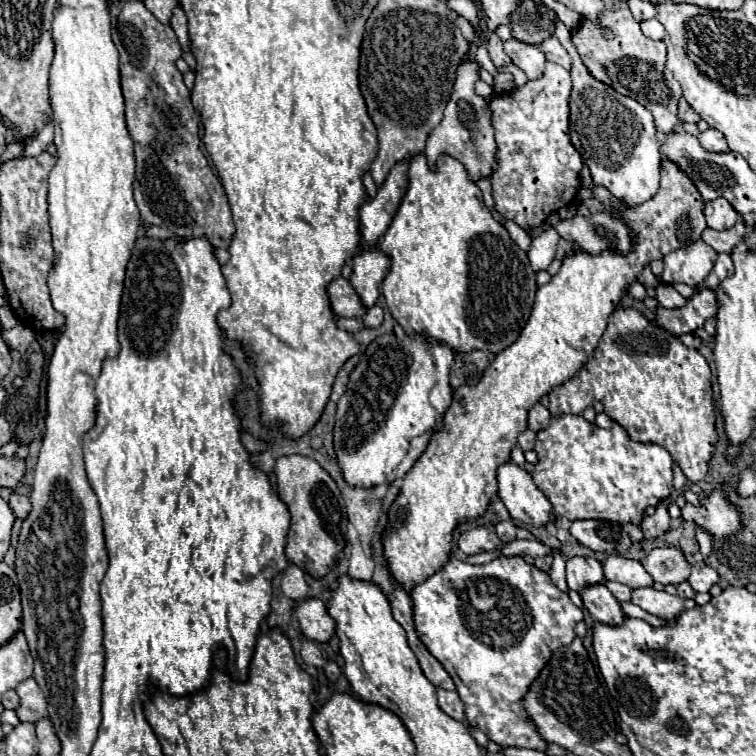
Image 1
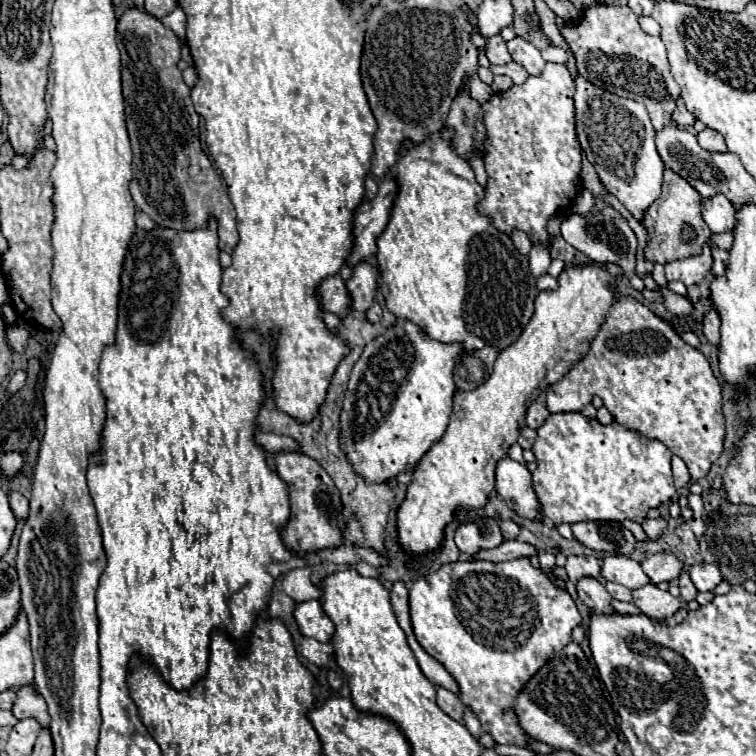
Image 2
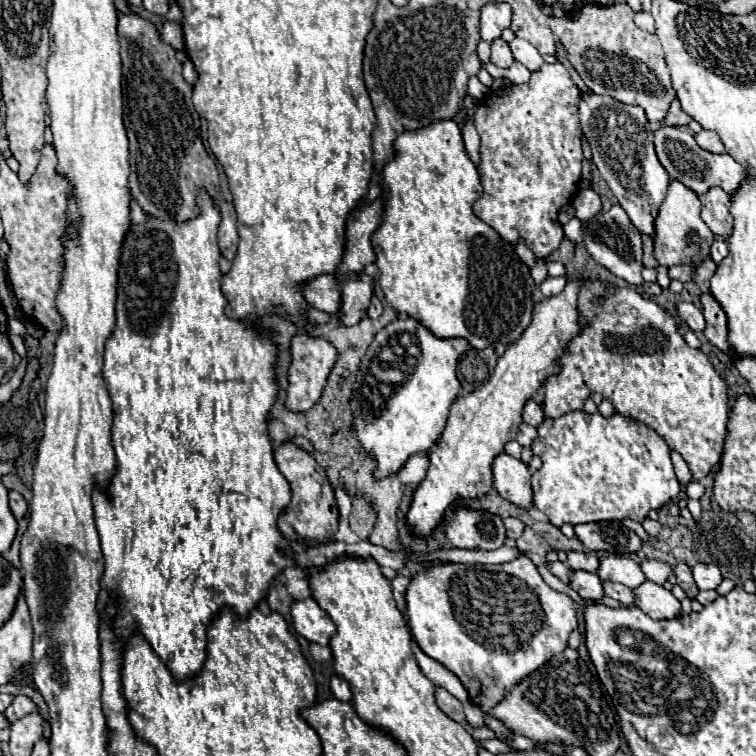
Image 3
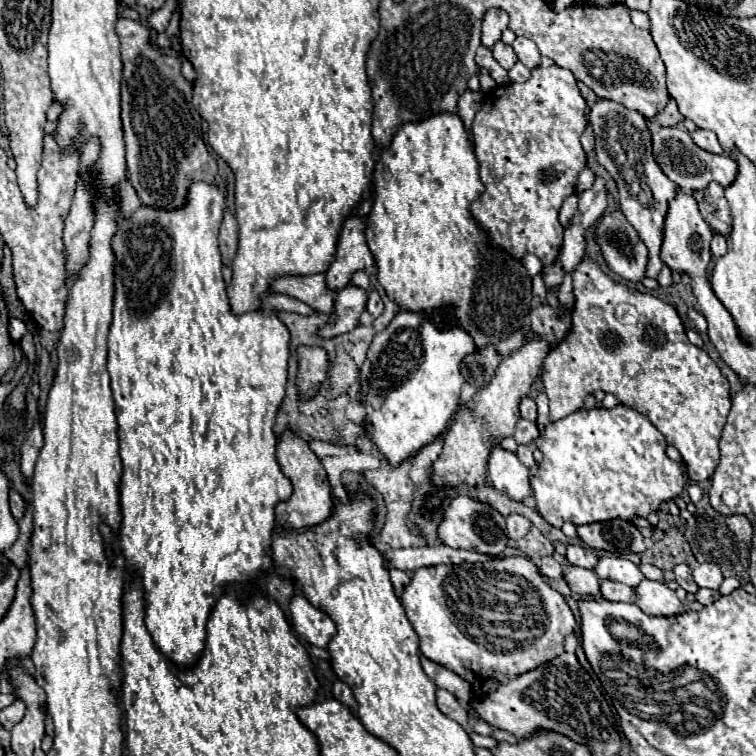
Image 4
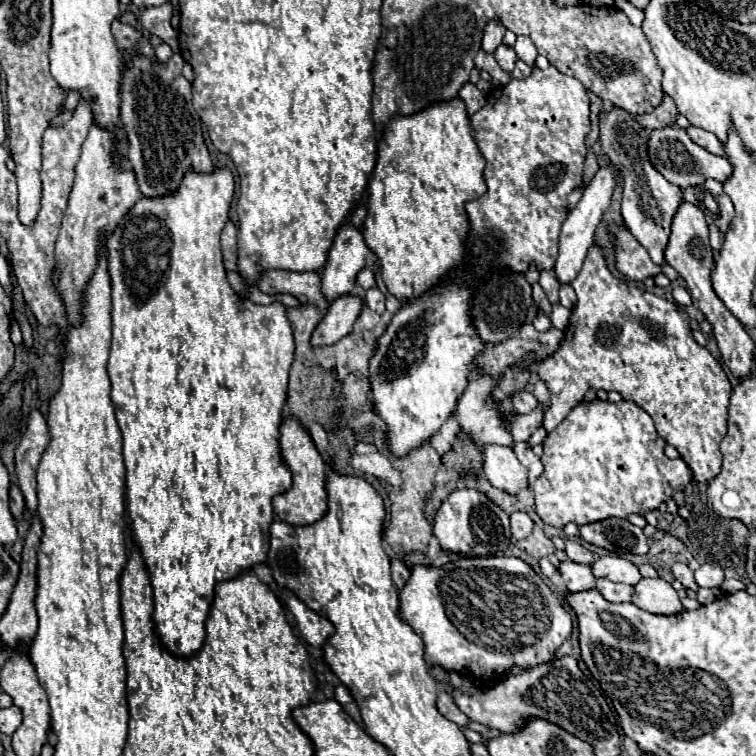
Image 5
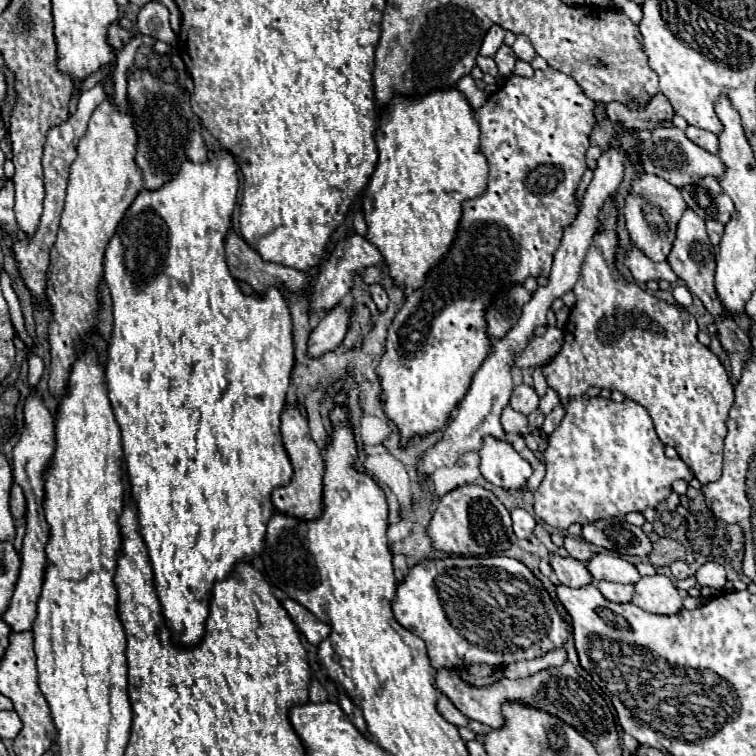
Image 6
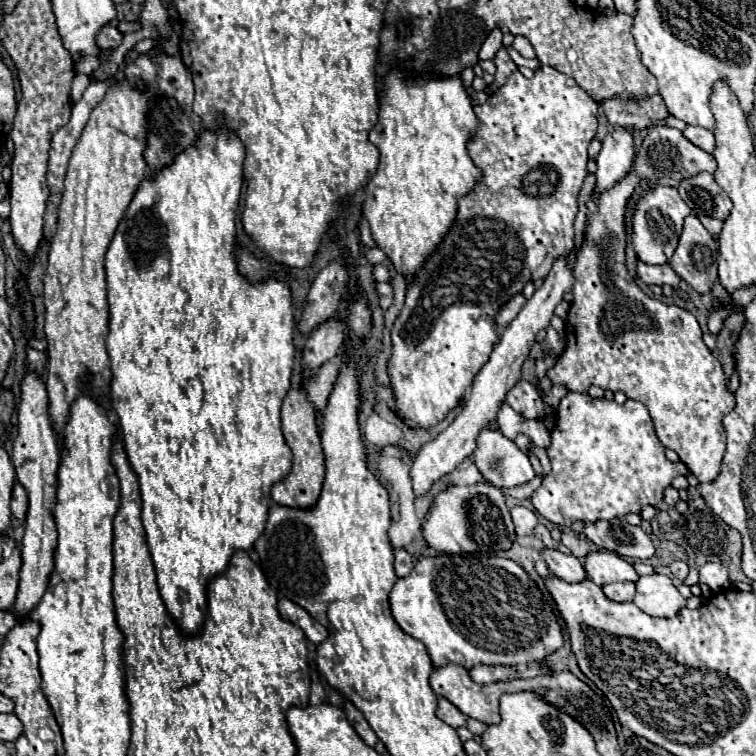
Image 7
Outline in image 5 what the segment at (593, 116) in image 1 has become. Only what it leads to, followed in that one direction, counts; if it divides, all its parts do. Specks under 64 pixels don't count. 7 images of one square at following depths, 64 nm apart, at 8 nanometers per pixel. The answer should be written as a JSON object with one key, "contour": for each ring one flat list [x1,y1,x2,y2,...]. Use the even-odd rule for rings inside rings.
{"contour":[[614,106,614,108,608,108,608,110,604,110,600,114,600,142,602,142,602,152,606,154,608,162,612,162,620,170,620,176,624,178,622,218,624,218,628,230,648,250,654,264,664,264,664,248,668,246,668,236,670,236,670,228,672,228,672,216,676,214,676,208,680,208,680,204,682,204,682,190,678,186,670,184,660,172,654,170,654,166,648,160,648,150,646,150,648,138,644,136,644,128,626,110]]}

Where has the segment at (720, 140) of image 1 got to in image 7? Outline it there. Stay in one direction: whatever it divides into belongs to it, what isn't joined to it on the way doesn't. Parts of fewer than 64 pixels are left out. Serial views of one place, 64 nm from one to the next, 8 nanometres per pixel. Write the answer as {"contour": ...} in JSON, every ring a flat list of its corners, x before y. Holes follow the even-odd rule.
{"contour":[[688,126,684,130,684,136,698,148,702,148,704,152,712,152,714,150,714,134,706,128,700,126]]}

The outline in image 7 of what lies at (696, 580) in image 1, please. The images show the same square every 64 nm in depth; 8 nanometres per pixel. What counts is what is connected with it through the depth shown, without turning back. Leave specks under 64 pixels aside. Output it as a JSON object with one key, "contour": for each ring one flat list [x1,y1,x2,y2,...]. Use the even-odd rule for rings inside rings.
{"contour":[[708,562,700,568,700,584,710,586,712,592,724,592,730,588,728,580,728,570,720,562]]}

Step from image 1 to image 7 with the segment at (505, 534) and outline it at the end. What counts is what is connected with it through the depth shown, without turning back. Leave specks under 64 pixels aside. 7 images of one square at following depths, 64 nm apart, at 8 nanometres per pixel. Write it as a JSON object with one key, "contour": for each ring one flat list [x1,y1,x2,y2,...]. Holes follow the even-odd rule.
{"contour":[[514,506,512,508,512,520,514,520,518,536,530,534,536,528,536,524,538,524,536,512,530,510,530,508,524,508,524,506]]}

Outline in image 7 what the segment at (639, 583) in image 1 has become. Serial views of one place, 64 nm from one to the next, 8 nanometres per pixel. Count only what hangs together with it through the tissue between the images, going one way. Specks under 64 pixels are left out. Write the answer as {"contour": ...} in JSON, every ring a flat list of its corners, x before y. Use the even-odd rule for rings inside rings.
{"contour":[[598,550,588,552,584,558,584,570,590,580,594,580,598,586,610,584,610,582,638,582,638,574,632,568,630,562,626,562,616,552]]}

